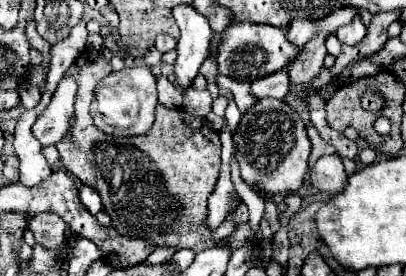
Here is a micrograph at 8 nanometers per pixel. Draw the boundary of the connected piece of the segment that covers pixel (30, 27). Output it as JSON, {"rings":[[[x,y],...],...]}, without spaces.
{"rings":[[[28,20],[28,24],[26,24],[26,36],[28,36],[30,46],[42,52],[42,56],[44,56],[42,66],[44,66],[44,68],[48,68],[48,62],[50,62],[50,44],[48,44],[40,34],[38,34],[34,20]]]}

